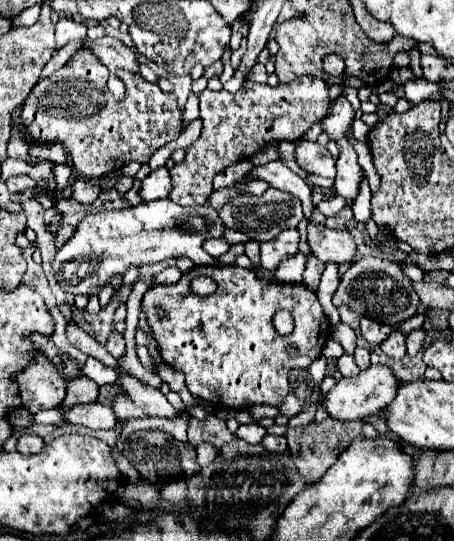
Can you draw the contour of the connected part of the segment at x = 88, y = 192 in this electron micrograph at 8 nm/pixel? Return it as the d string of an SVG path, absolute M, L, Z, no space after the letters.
M75 177L75 179L71 181L71 185L73 185L71 197L73 197L75 201L83 203L83 205L91 205L91 203L97 199L97 195L101 193L101 187L91 185L91 183L87 183L87 181L79 179L79 177Z

